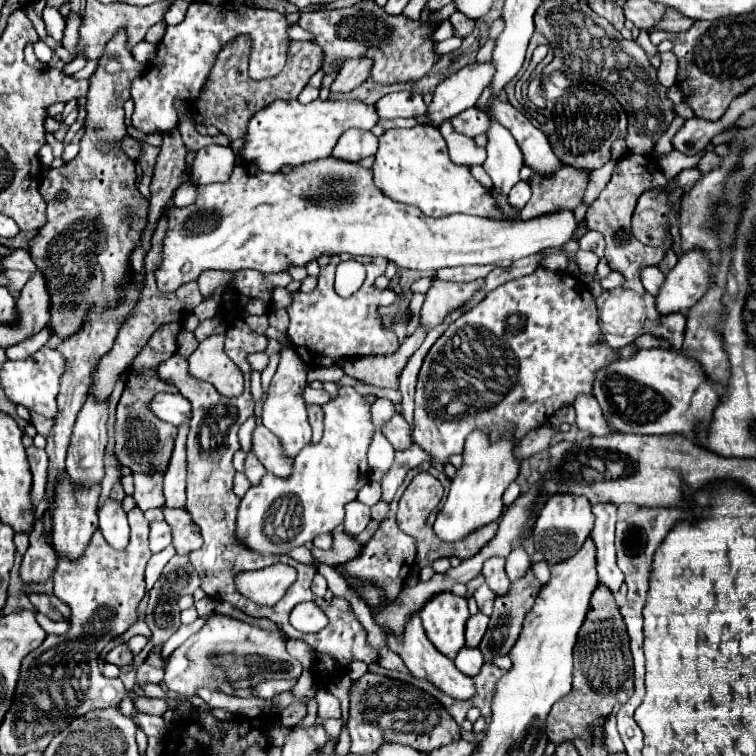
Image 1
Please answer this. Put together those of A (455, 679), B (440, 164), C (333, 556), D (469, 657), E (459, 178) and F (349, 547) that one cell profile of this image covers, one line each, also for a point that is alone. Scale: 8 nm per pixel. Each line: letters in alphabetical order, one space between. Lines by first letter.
A
B E
C F
D

